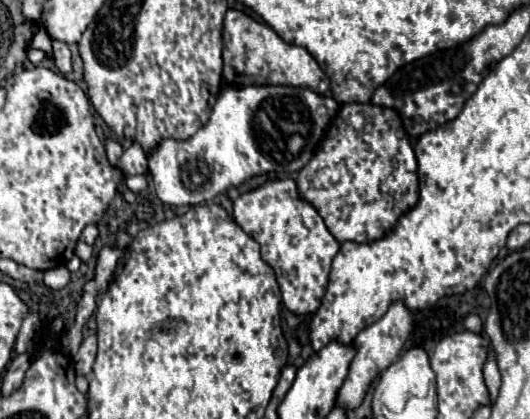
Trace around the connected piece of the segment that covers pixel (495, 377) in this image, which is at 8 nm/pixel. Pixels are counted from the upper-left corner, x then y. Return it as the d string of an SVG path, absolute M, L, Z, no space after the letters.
M493 353L489 355L485 367L483 367L483 373L485 373L485 385L489 389L489 401L493 403L497 399L497 391L501 387L501 375L499 375L499 369L497 369L497 363L493 359Z

